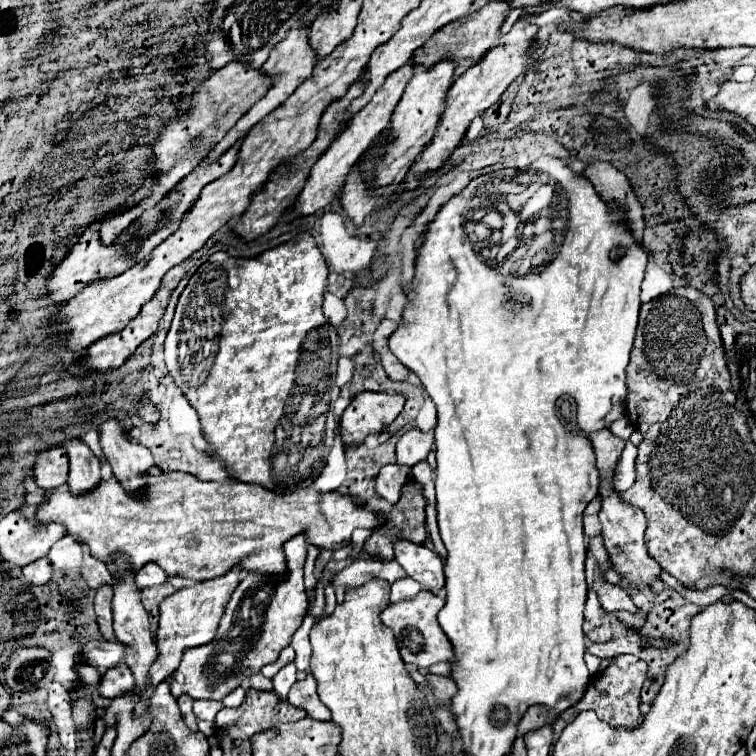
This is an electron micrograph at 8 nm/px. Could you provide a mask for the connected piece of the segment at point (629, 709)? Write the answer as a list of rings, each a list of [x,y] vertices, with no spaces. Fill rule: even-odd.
[[[618,655],[612,659],[612,663],[608,665],[608,669],[602,675],[592,677],[586,695],[572,705],[570,709],[566,709],[554,723],[554,737],[558,737],[562,733],[562,729],[576,719],[578,713],[592,709],[599,718],[607,721],[612,727],[620,727],[620,729],[636,729],[642,723],[642,713],[638,709],[640,705],[640,689],[644,683],[644,675],[646,675],[646,663],[642,659],[636,659],[634,655]]]

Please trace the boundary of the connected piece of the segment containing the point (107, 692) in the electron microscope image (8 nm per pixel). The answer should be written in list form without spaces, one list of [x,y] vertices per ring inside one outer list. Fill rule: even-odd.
[[[120,663],[116,667],[110,667],[108,671],[102,671],[100,687],[98,687],[102,697],[114,699],[132,689],[134,689],[134,681],[132,681],[132,671],[128,669],[128,665]]]

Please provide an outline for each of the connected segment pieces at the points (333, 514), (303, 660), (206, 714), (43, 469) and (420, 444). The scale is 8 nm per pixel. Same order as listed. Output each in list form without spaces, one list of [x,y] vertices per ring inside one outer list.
[[[162,473],[162,475],[148,475],[148,495],[144,499],[132,499],[128,493],[122,491],[118,479],[108,479],[100,483],[100,491],[92,491],[92,495],[72,495],[70,491],[54,489],[50,497],[38,507],[36,517],[40,523],[56,521],[66,525],[70,535],[80,537],[92,551],[92,557],[100,561],[108,561],[108,555],[116,551],[124,551],[132,559],[136,571],[154,561],[158,563],[170,577],[190,577],[196,581],[216,579],[226,575],[232,567],[242,563],[242,569],[254,571],[260,575],[274,575],[284,579],[288,573],[284,543],[296,535],[306,535],[306,543],[318,549],[338,549],[340,543],[350,543],[352,531],[358,527],[364,529],[378,529],[386,523],[374,511],[366,511],[362,503],[356,503],[352,497],[342,493],[322,493],[318,489],[296,489],[292,493],[272,493],[260,485],[244,485],[242,481],[228,479],[228,481],[200,481],[188,473]]]
[[[306,615],[304,621],[302,621],[302,625],[300,625],[300,629],[298,629],[298,633],[296,633],[296,637],[294,637],[292,643],[290,643],[290,647],[296,651],[296,659],[294,659],[296,667],[304,667],[304,669],[306,669],[308,663],[310,663],[310,653],[312,653],[312,649],[310,649],[308,633],[310,633],[310,629],[312,629],[314,623],[316,623],[316,619],[310,617],[310,615]]]
[[[194,701],[194,715],[204,721],[214,721],[216,713],[222,709],[222,701]]]
[[[52,447],[36,455],[36,479],[68,479],[68,453],[64,447]]]
[[[410,429],[406,431],[398,445],[396,445],[396,459],[398,465],[406,465],[406,467],[414,467],[420,461],[426,461],[430,449],[434,445],[434,433],[422,433],[418,429]]]

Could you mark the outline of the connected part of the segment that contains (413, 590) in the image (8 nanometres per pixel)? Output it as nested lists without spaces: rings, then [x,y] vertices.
[[[404,577],[404,579],[398,579],[392,583],[392,589],[390,589],[390,603],[396,603],[396,601],[402,601],[406,597],[414,597],[418,591],[422,589],[422,585],[410,577]]]

